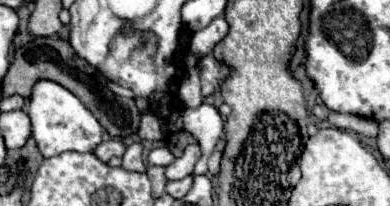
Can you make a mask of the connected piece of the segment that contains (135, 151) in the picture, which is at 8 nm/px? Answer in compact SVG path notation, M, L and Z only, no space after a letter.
M135 142L127 148L127 152L123 154L123 168L133 170L133 172L145 172L145 164L143 164L143 144Z

